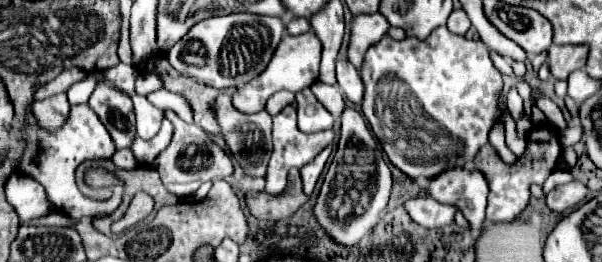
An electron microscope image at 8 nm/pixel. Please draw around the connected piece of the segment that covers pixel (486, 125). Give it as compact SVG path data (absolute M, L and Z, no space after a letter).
M445 26L435 28L427 40L405 38L397 42L389 36L383 36L383 40L373 44L365 54L363 82L365 88L375 90L375 86L385 78L409 86L411 94L423 106L423 112L451 136L461 140L463 146L457 150L443 150L441 154L447 152L447 158L441 156L441 160L475 160L479 148L489 144L489 132L501 118L499 98L503 92L503 76L493 66L489 50L481 40L457 36Z

